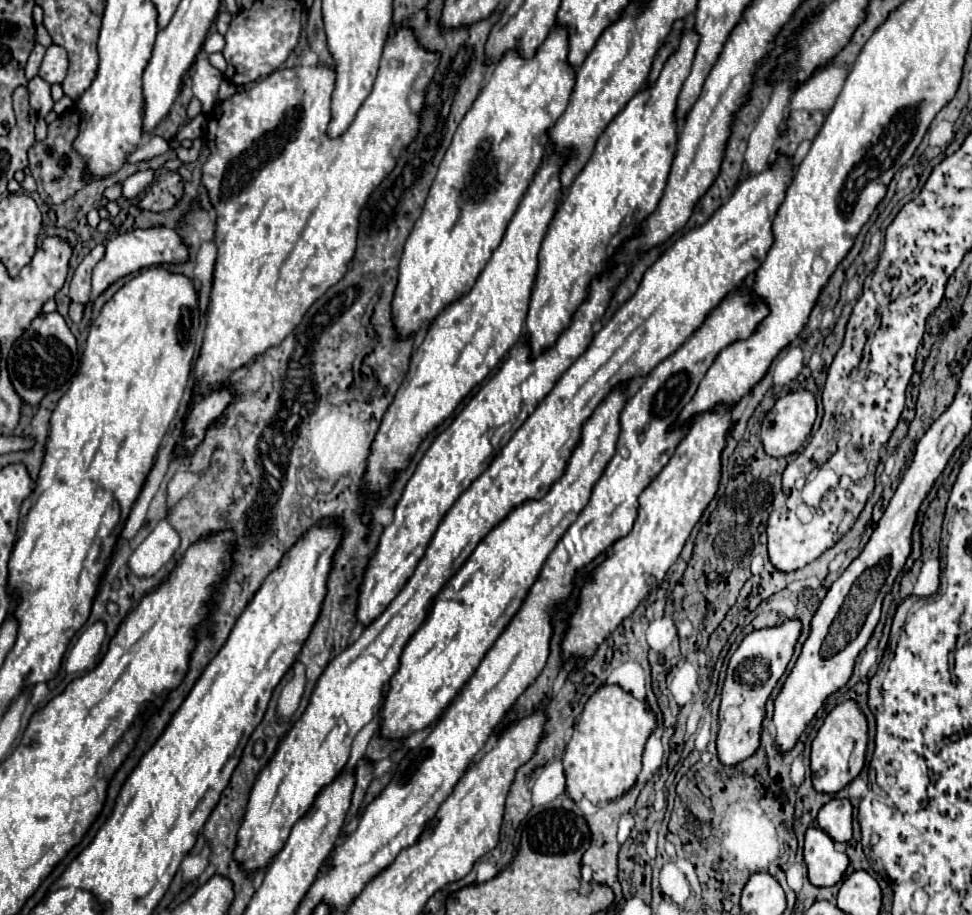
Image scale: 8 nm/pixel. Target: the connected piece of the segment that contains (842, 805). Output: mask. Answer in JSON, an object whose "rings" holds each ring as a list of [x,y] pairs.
{"rings":[[[833,798],[829,800],[817,814],[817,826],[829,834],[829,838],[837,844],[851,840],[851,816],[853,808],[849,800]]]}

